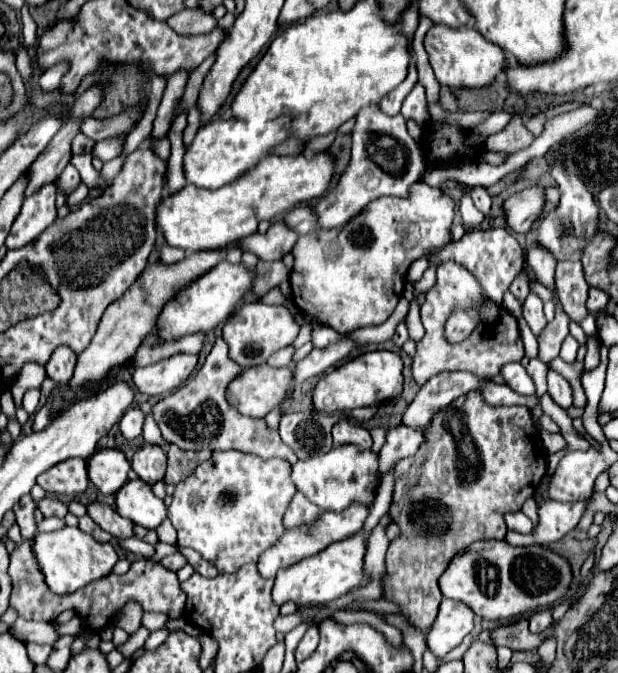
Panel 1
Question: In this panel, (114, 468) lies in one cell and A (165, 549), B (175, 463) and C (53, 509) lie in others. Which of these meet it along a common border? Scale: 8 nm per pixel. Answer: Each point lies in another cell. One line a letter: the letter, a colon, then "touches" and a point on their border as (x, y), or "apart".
A: apart
B: apart
C: apart

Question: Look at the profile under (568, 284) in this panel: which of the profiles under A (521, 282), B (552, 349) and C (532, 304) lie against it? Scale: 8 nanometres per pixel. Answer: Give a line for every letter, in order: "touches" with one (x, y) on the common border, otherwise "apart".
A: apart
B: touches (562, 307)
C: apart

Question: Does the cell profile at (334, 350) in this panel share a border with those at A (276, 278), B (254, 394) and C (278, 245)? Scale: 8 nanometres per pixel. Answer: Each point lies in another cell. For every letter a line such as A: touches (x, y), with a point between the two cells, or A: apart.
A: apart
B: touches (291, 376)
C: apart

